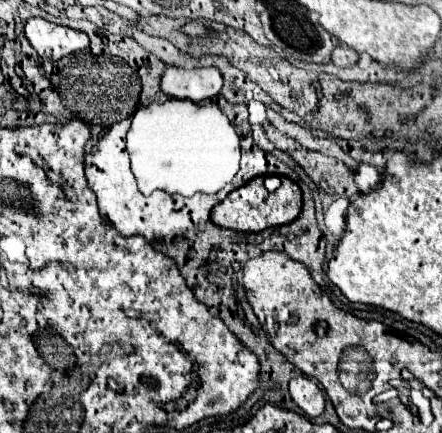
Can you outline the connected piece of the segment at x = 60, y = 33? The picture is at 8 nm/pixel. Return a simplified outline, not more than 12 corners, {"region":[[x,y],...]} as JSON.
{"region":[[29,18],[25,36],[39,56],[59,60],[89,46],[85,32]]}

